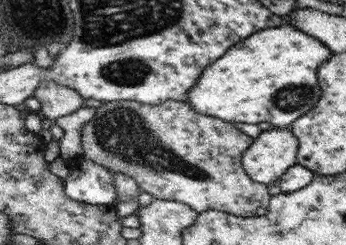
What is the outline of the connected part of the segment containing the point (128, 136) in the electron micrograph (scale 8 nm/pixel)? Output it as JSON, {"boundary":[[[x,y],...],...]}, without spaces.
{"boundary":[[[172,99],[160,105],[139,101],[104,102],[97,107],[93,120],[82,128],[82,157],[104,166],[112,173],[123,173],[134,179],[141,192],[150,193],[156,200],[184,202],[197,213],[206,210],[224,210],[240,217],[258,217],[270,210],[272,191],[266,184],[256,182],[243,168],[243,153],[254,143],[232,122],[208,117],[197,112],[188,102]]]}

